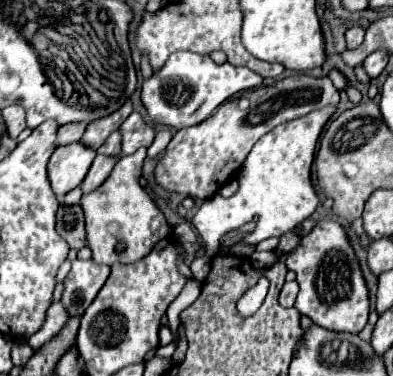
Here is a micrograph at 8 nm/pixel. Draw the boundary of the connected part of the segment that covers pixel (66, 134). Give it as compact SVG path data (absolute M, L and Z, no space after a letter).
M80 121L80 123L66 123L60 127L58 131L58 145L68 145L68 143L76 143L82 139L84 129L88 127L88 121Z

